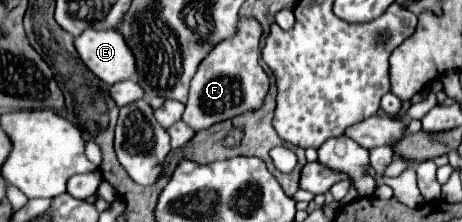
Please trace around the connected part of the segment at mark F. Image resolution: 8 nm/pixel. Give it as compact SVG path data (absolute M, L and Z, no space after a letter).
M238 18L236 34L228 40L222 40L212 48L212 52L200 62L198 72L190 84L190 96L182 120L194 128L202 130L212 124L230 120L244 112L256 112L262 108L264 96L270 90L270 78L260 66L260 38L262 26L254 18Z

